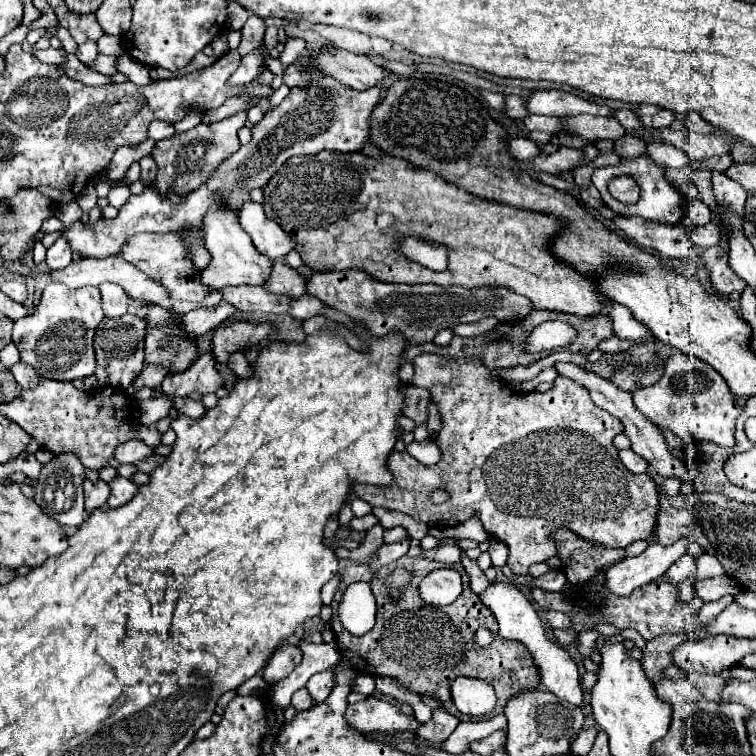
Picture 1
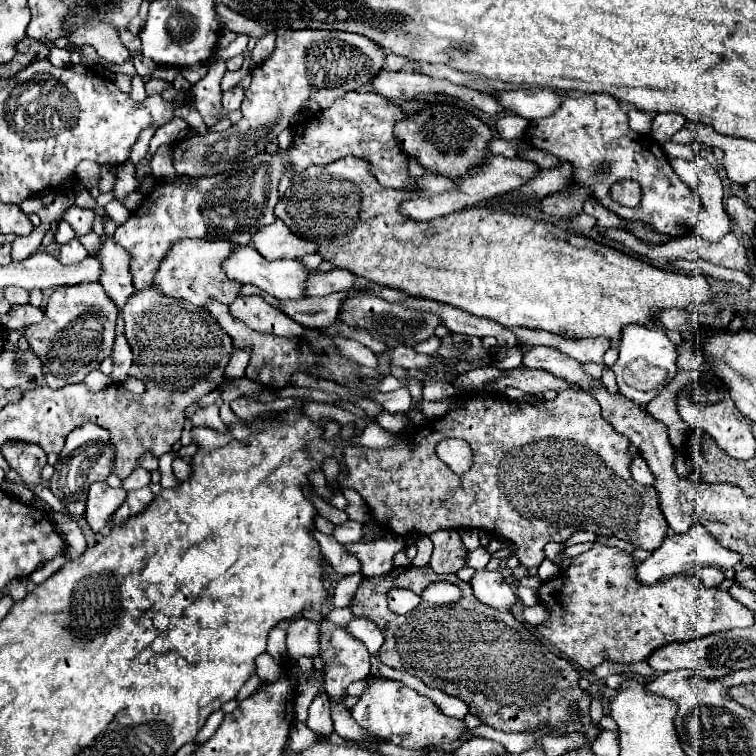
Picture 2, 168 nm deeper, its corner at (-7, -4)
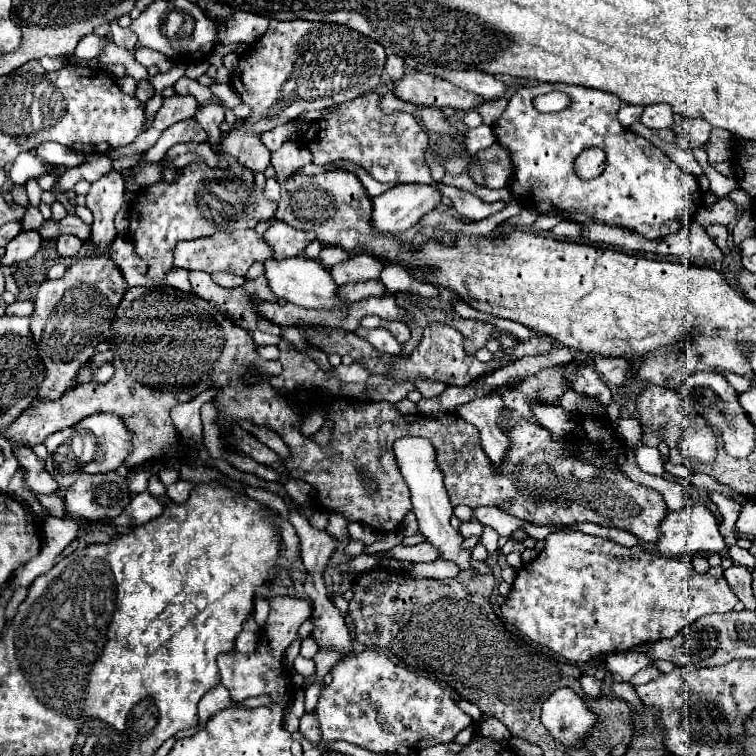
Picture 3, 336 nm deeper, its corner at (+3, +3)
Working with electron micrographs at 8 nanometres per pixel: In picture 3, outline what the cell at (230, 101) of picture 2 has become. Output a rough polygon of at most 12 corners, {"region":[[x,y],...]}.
{"region":[[218,104],[200,106],[196,122],[220,154],[224,110]]}

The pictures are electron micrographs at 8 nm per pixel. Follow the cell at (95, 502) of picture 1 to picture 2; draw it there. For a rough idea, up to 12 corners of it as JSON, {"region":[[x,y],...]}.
{"region":[[92,483],[86,521],[100,533],[126,499],[124,489]]}

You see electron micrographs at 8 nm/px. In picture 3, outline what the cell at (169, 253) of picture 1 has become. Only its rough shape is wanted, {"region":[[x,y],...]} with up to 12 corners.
{"region":[[248,230],[178,244],[174,266],[244,276],[274,258]]}

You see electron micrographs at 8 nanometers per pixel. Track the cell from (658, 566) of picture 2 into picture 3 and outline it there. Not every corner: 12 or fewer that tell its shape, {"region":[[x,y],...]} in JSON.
{"region":[[706,506],[668,512],[658,552],[722,554],[724,538]]}

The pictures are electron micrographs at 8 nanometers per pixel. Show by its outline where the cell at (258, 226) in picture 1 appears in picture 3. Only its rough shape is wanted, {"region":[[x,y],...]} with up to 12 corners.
{"region":[[280,220],[264,234],[276,260],[300,256],[316,240]]}

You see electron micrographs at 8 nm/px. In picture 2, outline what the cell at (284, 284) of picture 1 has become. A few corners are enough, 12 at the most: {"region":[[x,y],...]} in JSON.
{"region":[[344,269],[310,273],[308,295],[348,291],[354,275]]}

